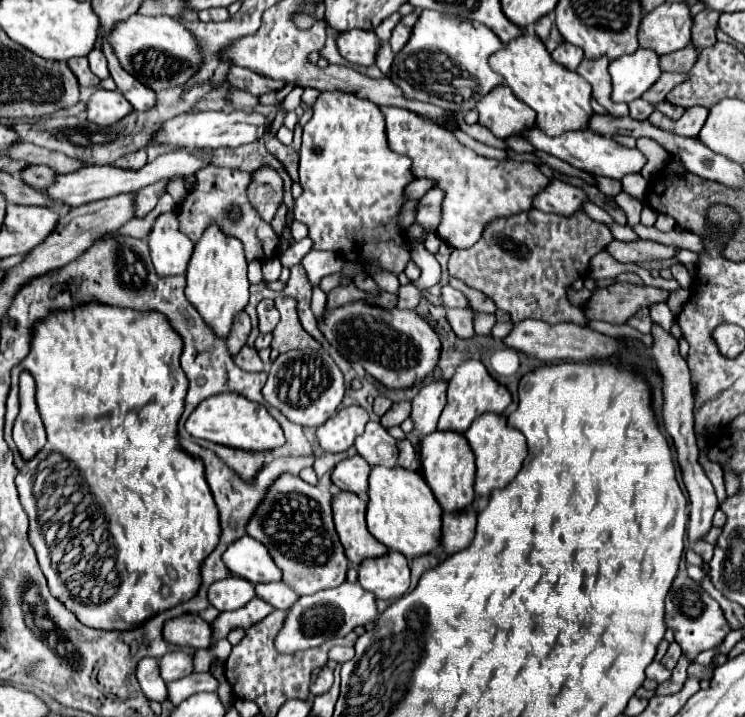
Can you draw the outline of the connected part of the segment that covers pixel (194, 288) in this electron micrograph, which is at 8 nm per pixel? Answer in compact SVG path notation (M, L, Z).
M213 222L199 238L193 256L187 266L187 300L199 310L205 322L211 322L215 334L225 338L231 330L231 322L239 310L249 302L249 280L247 280L247 258L239 238L229 238Z

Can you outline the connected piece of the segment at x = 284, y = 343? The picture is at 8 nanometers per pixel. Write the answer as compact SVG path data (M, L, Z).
M279 296L275 298L275 308L279 310L281 314L281 320L277 324L277 328L273 330L273 342L271 342L271 348L279 350L279 352L289 352L289 350L305 350L305 348L311 348L311 350L319 350L321 344L309 336L299 318L297 318L297 310L295 310L295 298L285 298L285 296Z

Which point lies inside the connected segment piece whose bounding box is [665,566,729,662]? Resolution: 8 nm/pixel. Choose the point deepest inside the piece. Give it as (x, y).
(698, 623)

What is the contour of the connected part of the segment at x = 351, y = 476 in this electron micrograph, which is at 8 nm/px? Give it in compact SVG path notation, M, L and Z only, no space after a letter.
M357 454L357 456L345 458L337 464L331 474L331 480L341 490L347 490L353 494L365 494L369 470L371 470L371 466L367 464L367 460Z

